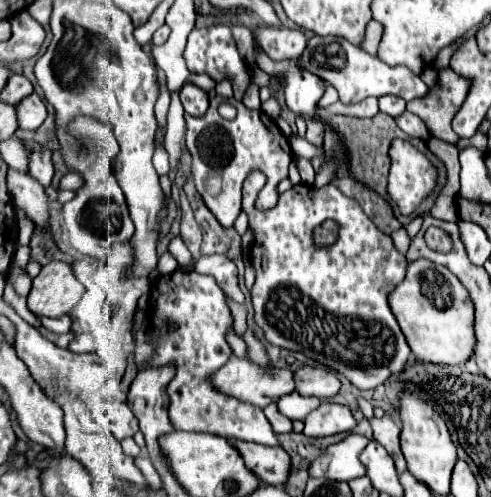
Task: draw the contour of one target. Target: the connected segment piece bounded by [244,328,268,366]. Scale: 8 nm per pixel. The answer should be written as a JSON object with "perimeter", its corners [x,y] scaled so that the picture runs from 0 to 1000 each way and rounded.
{"perimeter":[[[505,660],[501,672],[497,672],[497,688],[505,692],[505,716],[513,728],[530,732],[530,736],[546,736],[546,716],[542,716],[542,704],[534,696],[534,688],[513,672],[513,664]]]}

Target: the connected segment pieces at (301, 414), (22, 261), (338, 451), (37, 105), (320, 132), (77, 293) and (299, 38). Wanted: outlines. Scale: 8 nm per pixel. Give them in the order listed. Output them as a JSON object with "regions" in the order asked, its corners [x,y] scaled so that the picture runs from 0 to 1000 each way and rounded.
{"regions":[[[[603,785],[566,805],[566,825],[591,845],[619,845],[623,833],[631,833],[648,817],[652,817],[652,801],[623,801],[611,797]]],[[[35,491],[33,509],[29,513],[26,529],[33,535],[37,535],[53,545],[53,535],[57,531],[61,511],[63,511],[61,497],[39,495],[39,491]]],[[[709,873],[697,889],[676,893],[652,913],[635,938],[631,958],[668,962],[668,966],[721,966],[741,958],[741,934],[733,930],[733,909],[749,893],[749,881],[733,873]]],[[[65,185],[57,197],[49,197],[33,213],[33,221],[37,221],[37,249],[41,249],[41,258],[53,258],[53,262],[77,258],[98,233],[94,205],[73,185]]],[[[631,241],[627,245],[627,262],[623,262],[623,282],[631,290],[640,290],[644,298],[656,298],[656,282],[660,282],[660,249],[656,241]]],[[[102,527],[86,535],[86,547],[65,563],[57,620],[77,636],[122,640],[143,632],[167,596],[171,575],[151,555],[147,535],[134,527]]],[[[525,56],[521,72],[530,93],[554,121],[611,113],[627,85],[615,60],[595,60],[595,56]]]]}

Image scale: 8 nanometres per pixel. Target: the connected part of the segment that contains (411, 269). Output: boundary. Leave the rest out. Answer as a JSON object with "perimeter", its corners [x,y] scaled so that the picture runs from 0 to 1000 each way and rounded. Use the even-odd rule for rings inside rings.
{"perimeter":[[[843,523],[831,531],[827,559],[790,600],[794,620],[831,684],[843,716],[864,732],[937,736],[965,716],[965,616],[945,571],[904,535],[876,523]]]}

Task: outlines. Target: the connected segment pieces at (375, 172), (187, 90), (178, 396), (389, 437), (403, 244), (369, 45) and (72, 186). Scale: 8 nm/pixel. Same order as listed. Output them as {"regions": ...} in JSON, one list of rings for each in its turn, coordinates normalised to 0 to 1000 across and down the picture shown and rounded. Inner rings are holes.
{"regions":[[[[770,225],[762,237],[717,237],[717,233],[680,233],[672,241],[672,249],[688,262],[688,270],[701,278],[705,294],[709,294],[709,306],[713,306],[713,342],[717,342],[717,354],[733,366],[741,366],[745,374],[754,374],[758,382],[766,386],[786,386],[790,382],[790,338],[794,338],[794,314],[790,314],[790,294],[794,294],[794,282],[798,278],[823,278],[823,282],[839,282],[831,278],[819,262],[811,262],[807,245],[798,233],[782,229],[782,225]]],[[[395,169],[371,173],[367,201],[371,201],[379,229],[387,229],[387,233],[411,233],[424,221],[424,189]]],[[[358,543],[310,563],[301,644],[314,660],[314,712],[285,740],[301,744],[354,732],[358,753],[346,765],[338,789],[346,797],[342,837],[358,865],[420,869],[452,881],[521,889],[534,897],[570,897],[566,877],[554,865],[534,821],[505,817],[501,809],[489,809],[485,801],[440,785],[428,769],[432,753],[448,744],[473,716],[460,672],[477,648],[460,592],[432,555]],[[342,656],[358,660],[346,664]]],[[[790,837],[758,841],[754,853],[758,853],[758,865],[762,865],[762,885],[774,889],[790,905],[790,913],[802,922],[811,954],[823,954],[831,942],[827,942],[827,926],[823,926],[823,918],[815,909],[815,893],[811,893],[815,861]]],[[[823,459],[807,463],[807,467],[798,471],[798,483],[802,483],[802,491],[807,491],[811,507],[819,507],[819,511],[827,511],[827,507],[831,507],[831,491],[835,491],[835,479],[831,479],[831,471],[827,471],[827,463],[823,463]]],[[[758,38],[754,52],[749,52],[749,64],[745,64],[745,76],[741,76],[741,89],[737,97],[758,109],[758,113],[770,113],[770,93],[778,85],[778,68],[782,68],[782,52],[770,44],[770,40]]],[[[143,346],[122,362],[122,382],[159,382],[163,374],[167,374],[167,358],[155,346]]]]}

